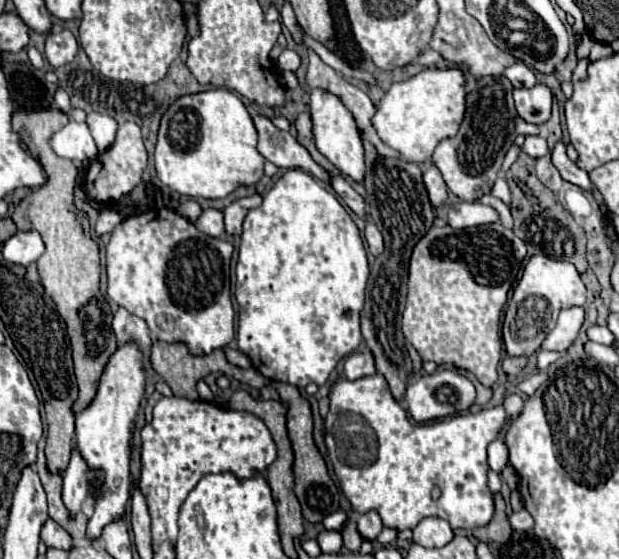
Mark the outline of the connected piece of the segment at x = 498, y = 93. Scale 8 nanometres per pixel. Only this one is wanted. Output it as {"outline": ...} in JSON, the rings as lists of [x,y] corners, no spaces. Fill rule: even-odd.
{"outline":[[[503,75],[499,79],[495,77],[477,79],[467,89],[467,111],[459,133],[451,139],[443,139],[433,153],[433,163],[443,173],[443,179],[449,191],[455,193],[461,201],[479,203],[483,195],[491,193],[493,183],[499,175],[501,163],[505,159],[505,153],[513,145],[519,133],[539,135],[537,125],[523,123],[523,119],[515,115],[511,95],[513,95],[513,87],[511,83],[507,83]]]}

